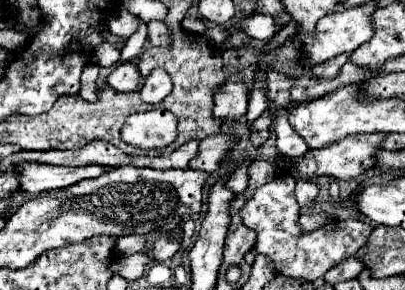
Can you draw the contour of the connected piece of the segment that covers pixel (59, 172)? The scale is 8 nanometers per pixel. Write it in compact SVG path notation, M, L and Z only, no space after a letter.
M23 163L21 165L21 189L29 193L43 193L51 189L63 189L81 179L99 177L109 171L103 165L83 165L83 167L55 167L41 163Z

